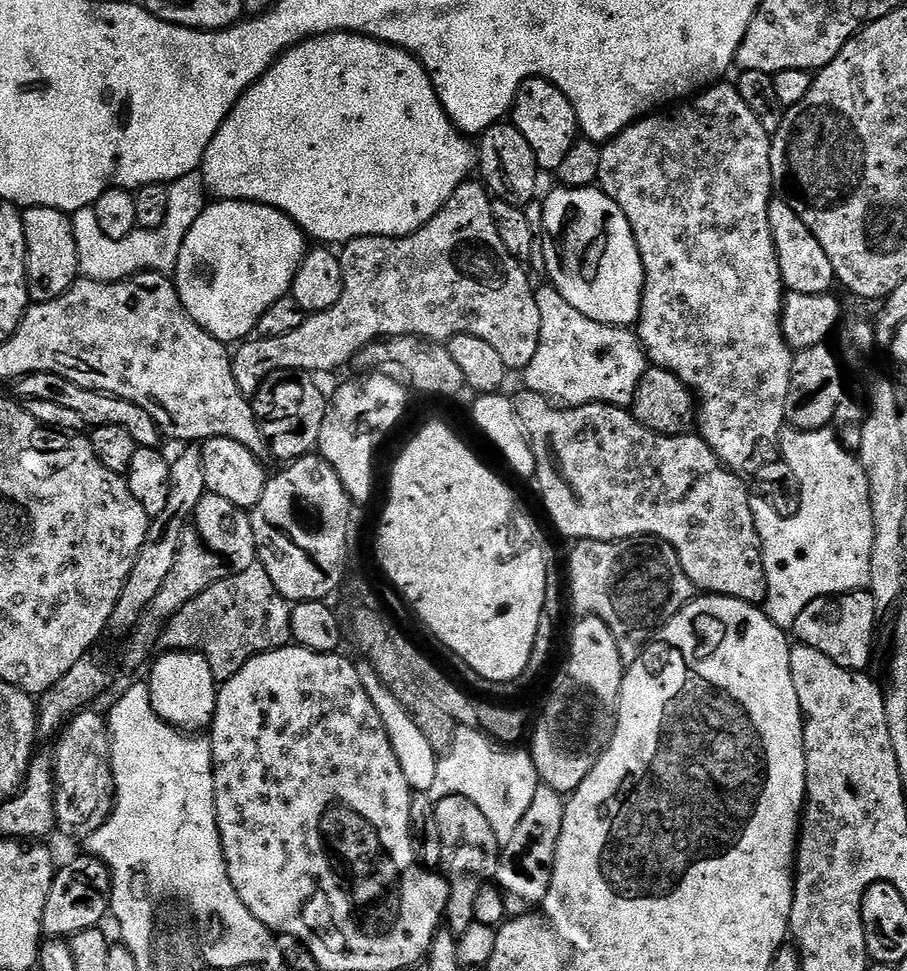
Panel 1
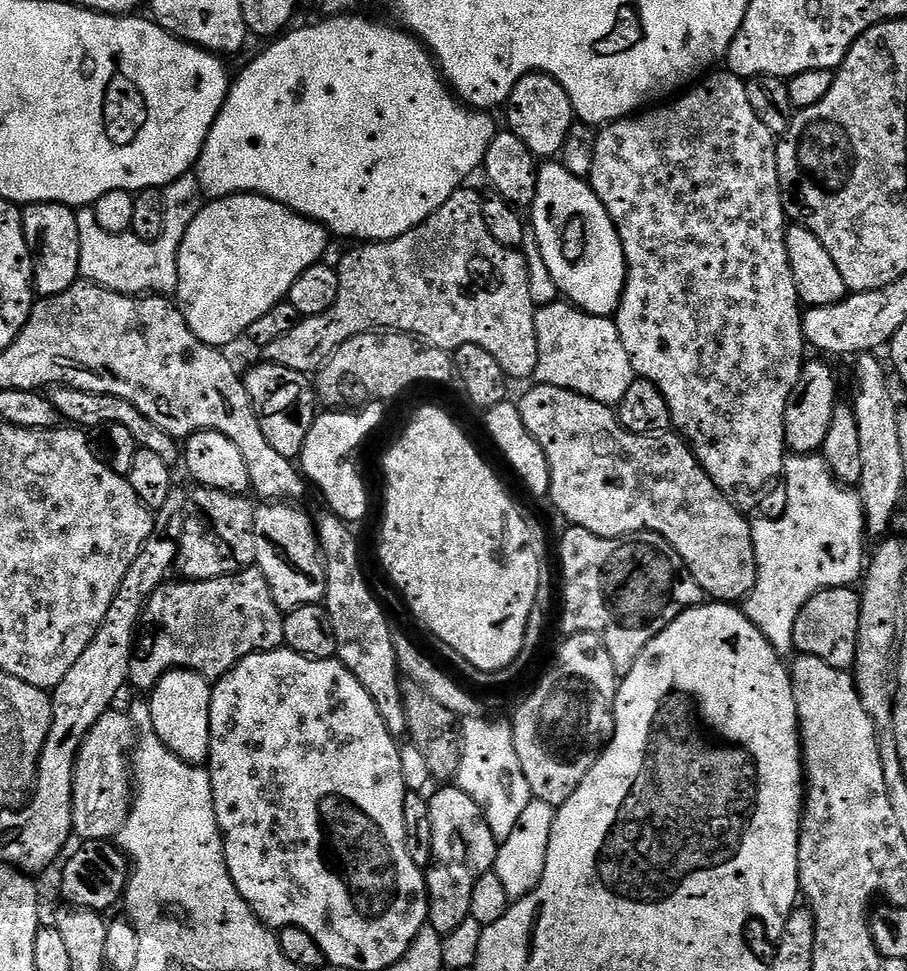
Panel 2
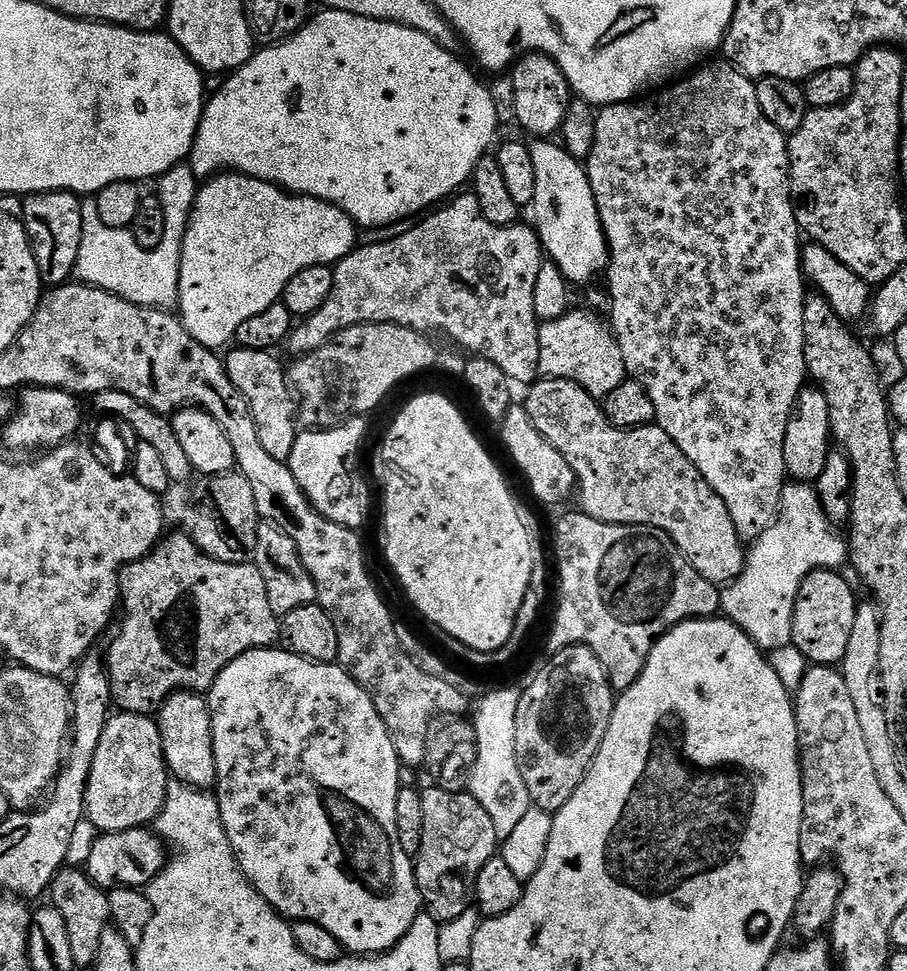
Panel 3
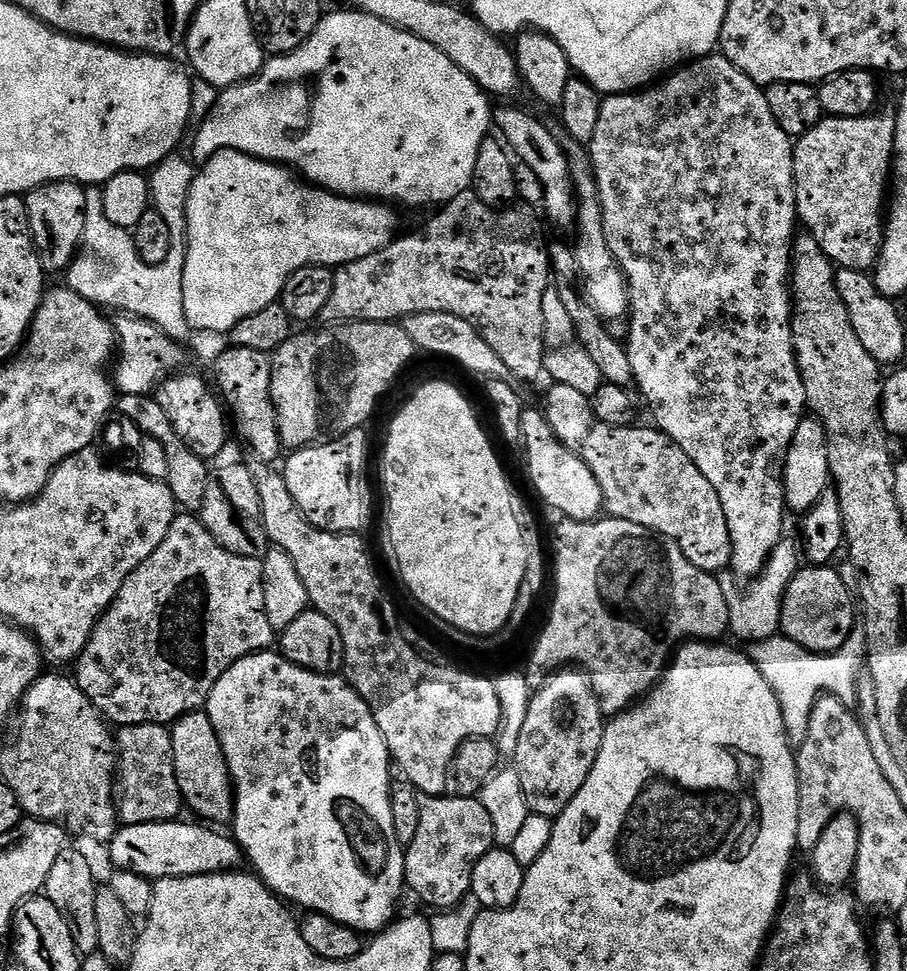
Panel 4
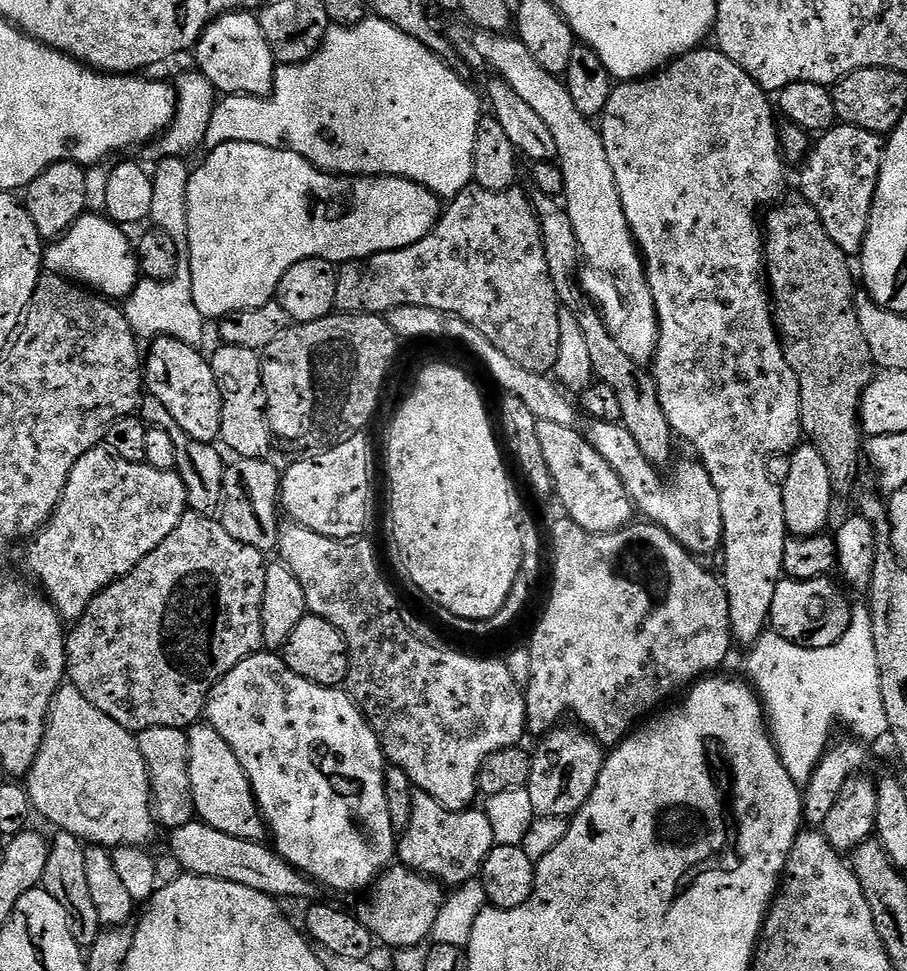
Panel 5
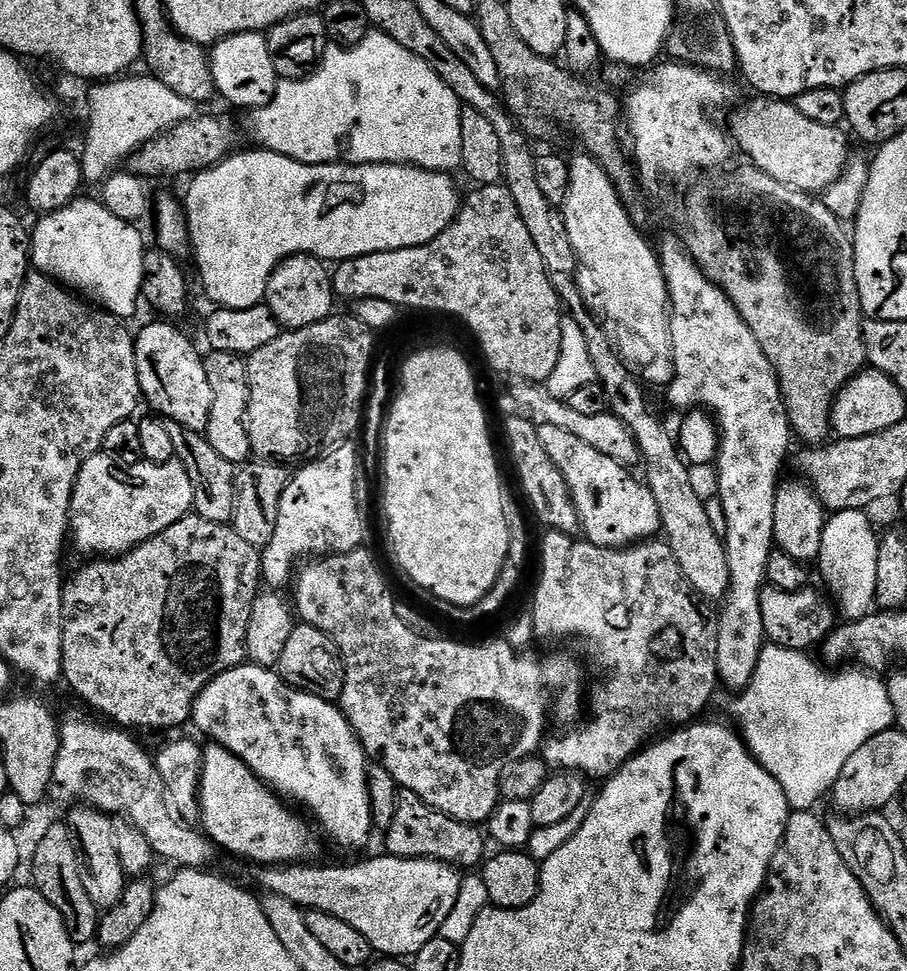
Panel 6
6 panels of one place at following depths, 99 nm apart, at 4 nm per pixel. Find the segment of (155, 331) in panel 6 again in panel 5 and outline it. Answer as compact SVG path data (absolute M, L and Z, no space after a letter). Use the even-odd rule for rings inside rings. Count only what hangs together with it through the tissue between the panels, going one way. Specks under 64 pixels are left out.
M157 336L151 344L152 349L146 352L142 360L142 384L143 387L144 384L148 387L148 392L152 395L149 397L164 407L166 414L170 414L173 425L189 440L215 445L220 438L220 409L214 406L214 397L217 395L216 383L206 356L193 345L183 344L180 340L171 340L168 336Z

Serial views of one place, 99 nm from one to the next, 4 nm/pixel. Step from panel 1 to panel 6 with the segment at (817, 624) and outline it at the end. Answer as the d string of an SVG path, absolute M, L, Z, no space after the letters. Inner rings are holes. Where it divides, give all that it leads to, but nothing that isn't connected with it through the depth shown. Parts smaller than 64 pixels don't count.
M766 586L760 591L764 635L777 647L807 653L815 644L816 647L823 645L832 629L837 627L838 615L833 601L823 591L811 592L810 589L805 586L797 592L787 592Z

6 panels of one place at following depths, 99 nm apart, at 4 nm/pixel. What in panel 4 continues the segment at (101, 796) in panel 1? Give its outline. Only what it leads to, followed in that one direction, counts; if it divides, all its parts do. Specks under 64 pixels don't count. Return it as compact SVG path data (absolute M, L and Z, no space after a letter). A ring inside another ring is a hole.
M162 724L120 728L115 733L118 753L118 816L124 824L174 820L181 815L182 797L174 770L171 731Z

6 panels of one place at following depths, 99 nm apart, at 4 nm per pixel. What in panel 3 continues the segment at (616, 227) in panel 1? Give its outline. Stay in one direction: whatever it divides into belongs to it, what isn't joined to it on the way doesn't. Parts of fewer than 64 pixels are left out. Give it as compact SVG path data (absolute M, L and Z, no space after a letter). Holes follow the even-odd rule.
M548 138L531 141L530 158L534 158L534 202L530 212L531 215L536 215L534 227L547 259L560 268L569 285L588 284L599 272L601 275L605 271L610 257L608 240L604 237L604 227L600 221L598 206L594 202L594 190L590 186L587 167L581 161L575 160L564 149L563 143L553 142Z

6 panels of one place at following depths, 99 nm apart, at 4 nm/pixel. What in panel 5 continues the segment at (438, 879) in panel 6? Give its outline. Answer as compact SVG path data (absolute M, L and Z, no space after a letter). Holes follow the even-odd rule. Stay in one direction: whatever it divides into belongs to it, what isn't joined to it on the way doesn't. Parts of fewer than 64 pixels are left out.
M193 822L171 829L172 856L181 864L189 876L201 876L222 882L236 882L256 890L258 894L272 897L277 902L284 900L304 900L308 896L310 881L283 860L267 843L230 838L220 830L214 830L208 824ZM392 866L380 873L371 885L370 893L372 897L368 900L368 905L364 908L362 921L369 932L372 933L373 941L385 944L391 950L401 948L415 948L423 945L432 935L434 921L438 918L438 910L442 906L446 895L445 889L439 883L429 880L426 876L421 876L418 872L412 872L403 866Z

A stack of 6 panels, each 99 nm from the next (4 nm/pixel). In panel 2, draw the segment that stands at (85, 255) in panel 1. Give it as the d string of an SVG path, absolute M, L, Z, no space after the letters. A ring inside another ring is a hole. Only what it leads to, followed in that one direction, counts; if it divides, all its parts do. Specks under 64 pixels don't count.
M195 174L178 178L163 189L164 232L157 240L140 240L131 234L119 236L102 230L96 221L96 209L84 206L76 212L78 238L82 246L80 275L89 284L97 284L127 296L172 294L178 286L178 254L190 222L204 209L206 197Z

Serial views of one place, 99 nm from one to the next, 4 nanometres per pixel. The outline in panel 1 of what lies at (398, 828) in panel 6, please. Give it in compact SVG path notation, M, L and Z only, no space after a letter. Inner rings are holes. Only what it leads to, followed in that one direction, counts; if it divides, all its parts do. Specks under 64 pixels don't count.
M448 796L435 805L438 834L442 837L440 868L450 886L444 920L446 927L459 937L466 934L466 930L470 930L474 922L474 902L478 898L478 890L482 890L484 884L495 881L502 847L494 836L489 819L478 810L474 802L466 797Z

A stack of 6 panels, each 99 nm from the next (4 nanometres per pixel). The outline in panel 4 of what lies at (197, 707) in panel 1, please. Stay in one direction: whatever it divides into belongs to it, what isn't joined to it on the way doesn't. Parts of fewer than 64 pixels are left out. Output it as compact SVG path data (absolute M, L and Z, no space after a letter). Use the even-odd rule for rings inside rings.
M201 710L181 716L170 728L174 746L174 770L180 794L185 805L197 812L201 821L212 826L224 826L234 815L234 789L228 763L222 754L218 734L210 722L207 711Z

